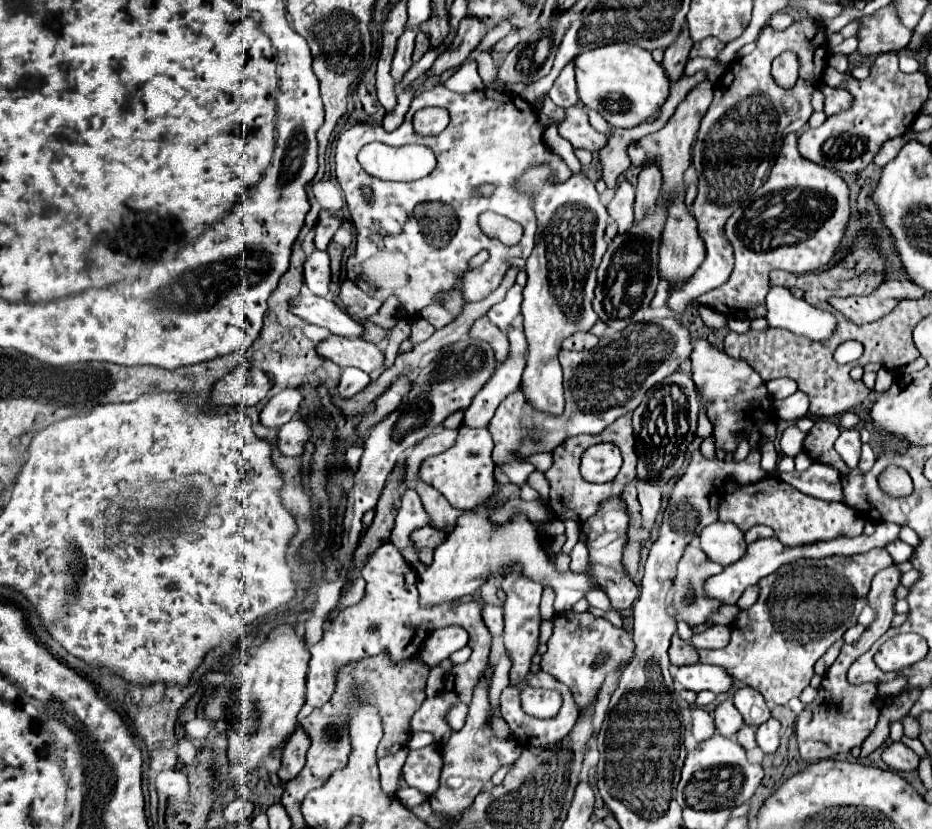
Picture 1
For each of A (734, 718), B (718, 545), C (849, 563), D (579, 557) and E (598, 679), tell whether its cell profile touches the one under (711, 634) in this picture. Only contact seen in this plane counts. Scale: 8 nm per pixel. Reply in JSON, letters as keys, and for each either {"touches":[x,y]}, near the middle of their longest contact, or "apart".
{"A":"apart","B":"apart","C":{"touches":[719,647]},"D":"apart","E":"apart"}

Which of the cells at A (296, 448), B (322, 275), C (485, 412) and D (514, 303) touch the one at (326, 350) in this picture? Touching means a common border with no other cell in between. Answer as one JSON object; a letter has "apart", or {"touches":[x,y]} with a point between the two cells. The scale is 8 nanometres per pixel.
{"A":"apart","B":"apart","C":"apart","D":"apart"}

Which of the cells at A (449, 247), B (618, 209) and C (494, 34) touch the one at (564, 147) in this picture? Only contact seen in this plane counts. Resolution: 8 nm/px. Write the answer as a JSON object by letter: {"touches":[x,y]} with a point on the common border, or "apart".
{"A":{"touches":[555,152]},"B":"apart","C":"apart"}

